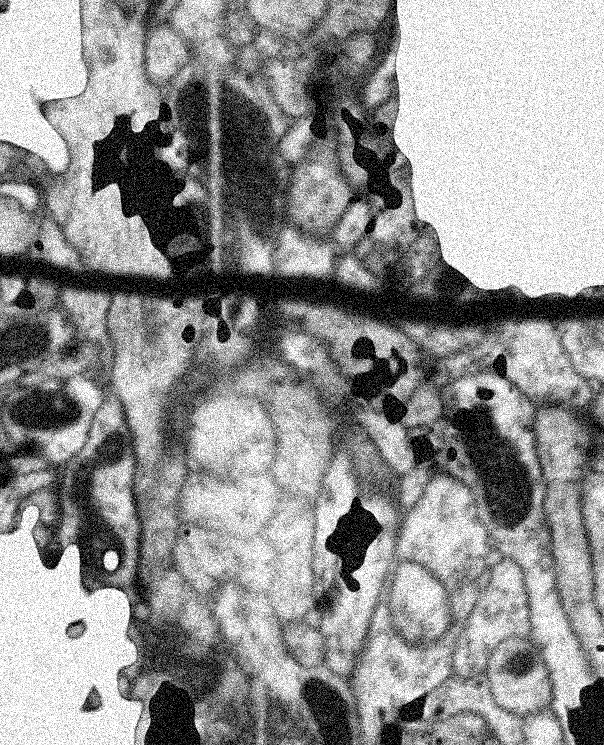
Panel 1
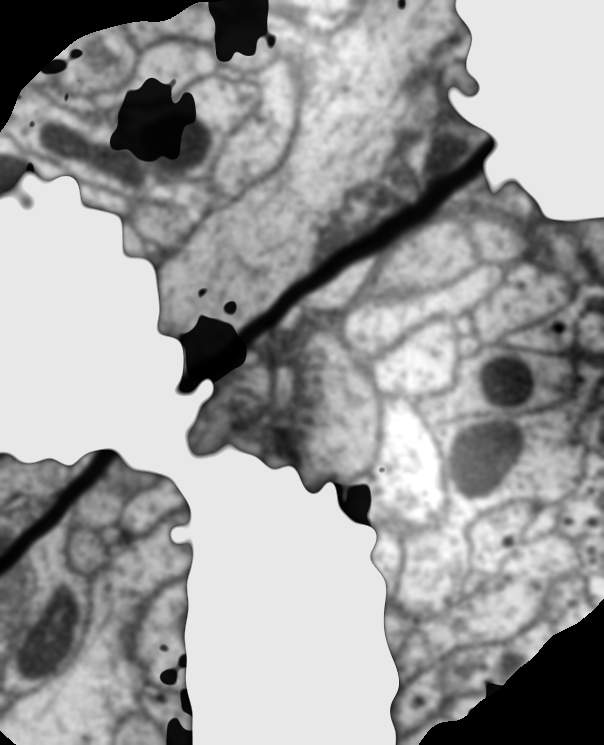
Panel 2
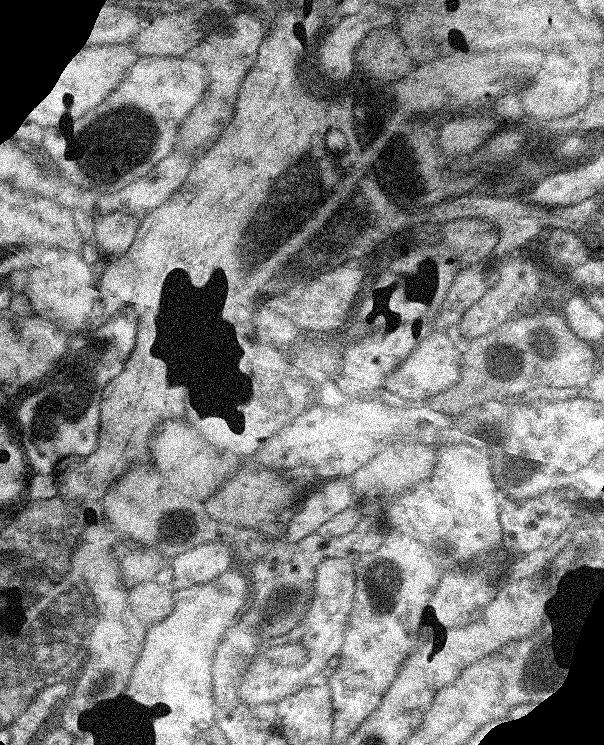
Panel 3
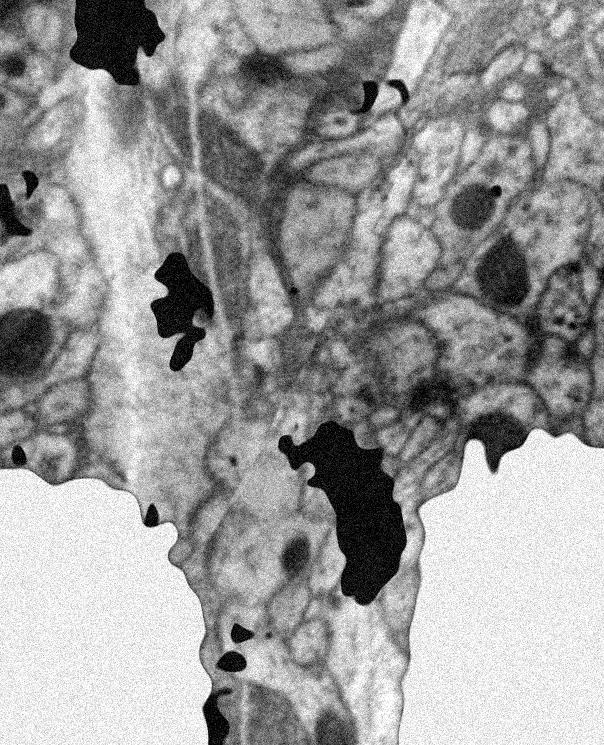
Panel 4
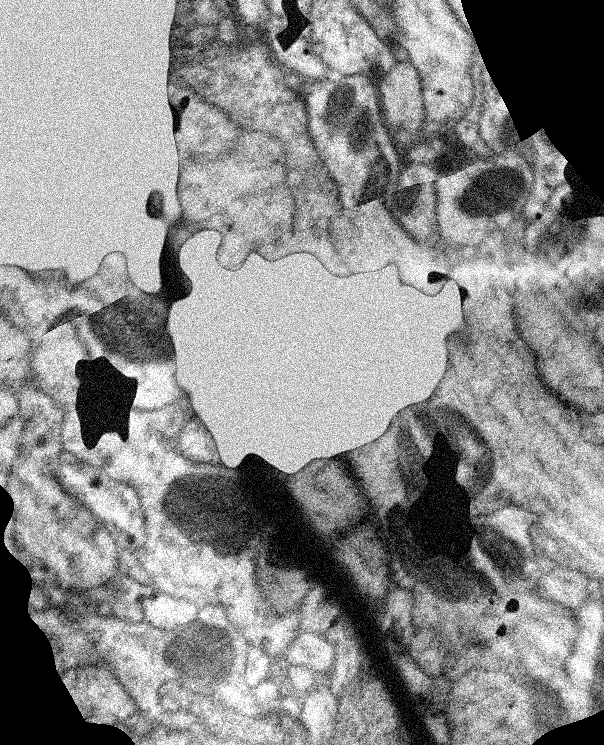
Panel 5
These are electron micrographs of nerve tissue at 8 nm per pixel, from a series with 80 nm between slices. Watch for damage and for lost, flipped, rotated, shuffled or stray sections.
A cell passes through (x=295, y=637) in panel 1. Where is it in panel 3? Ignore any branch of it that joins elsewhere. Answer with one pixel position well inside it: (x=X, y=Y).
(x=153, y=604)

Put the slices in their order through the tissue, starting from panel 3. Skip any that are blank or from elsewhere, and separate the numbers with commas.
3, 4, 2, 5, 1

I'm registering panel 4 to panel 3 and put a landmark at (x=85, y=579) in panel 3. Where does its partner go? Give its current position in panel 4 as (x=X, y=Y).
(x=255, y=678)

